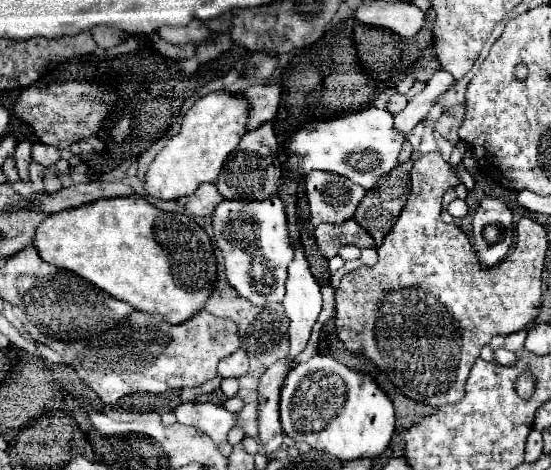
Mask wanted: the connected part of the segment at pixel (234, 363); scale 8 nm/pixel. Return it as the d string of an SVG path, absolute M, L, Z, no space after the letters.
M237 349L229 357L219 361L219 375L221 377L241 377L249 369L249 357L243 349Z

